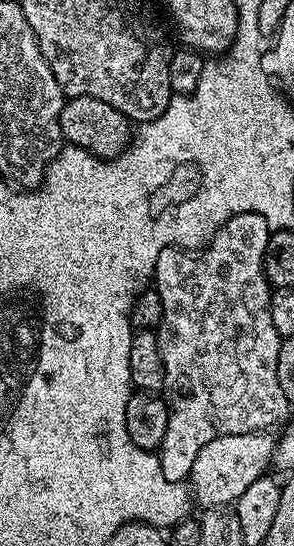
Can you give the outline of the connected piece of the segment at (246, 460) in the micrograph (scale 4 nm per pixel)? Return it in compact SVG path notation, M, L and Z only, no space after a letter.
M272 432L240 433L239 435L223 435L211 439L195 455L193 470L187 481L191 486L192 496L205 509L219 509L232 506L255 483L255 479L266 476L273 463L273 452L277 446L277 437Z

